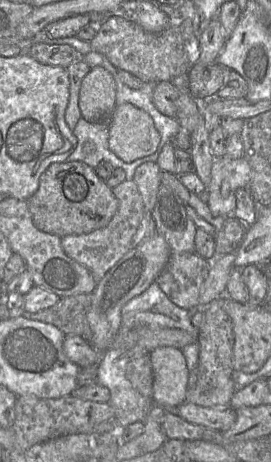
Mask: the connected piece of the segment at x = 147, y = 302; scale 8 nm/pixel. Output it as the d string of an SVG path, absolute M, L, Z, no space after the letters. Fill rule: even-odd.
M156 281L123 306L121 326L178 328L193 335L197 339L195 344L199 345L199 328L192 324L190 311L173 303Z

